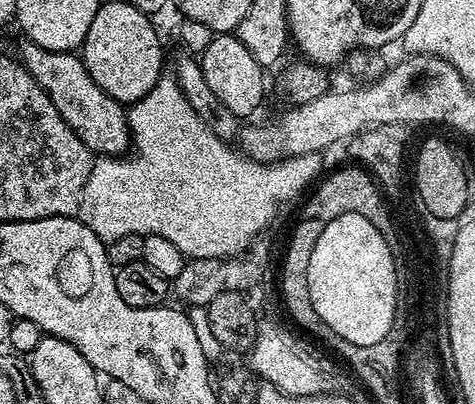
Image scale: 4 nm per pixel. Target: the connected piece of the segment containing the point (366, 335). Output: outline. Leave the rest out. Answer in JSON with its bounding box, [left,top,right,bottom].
[308,215,400,344]

